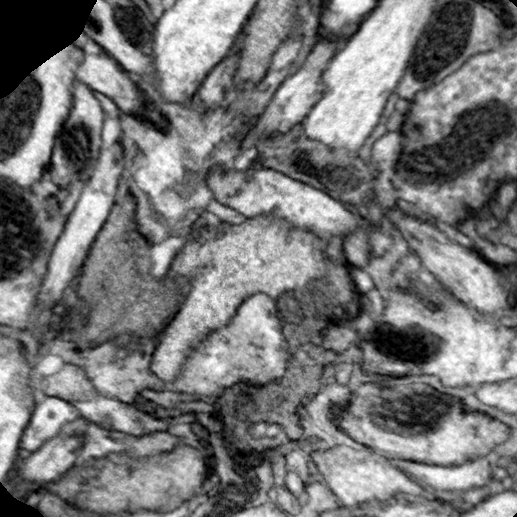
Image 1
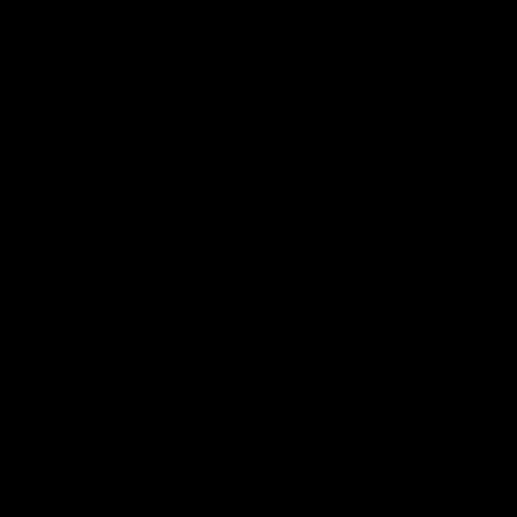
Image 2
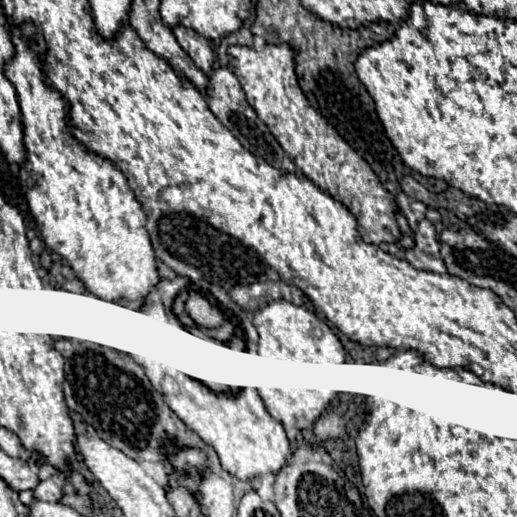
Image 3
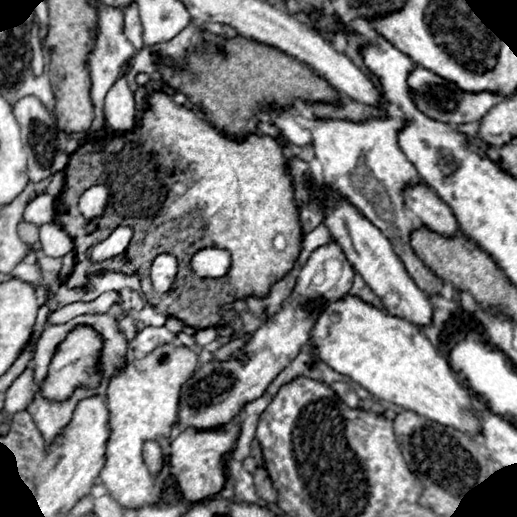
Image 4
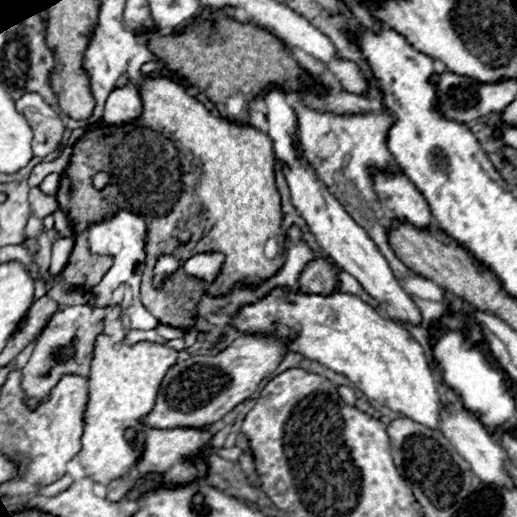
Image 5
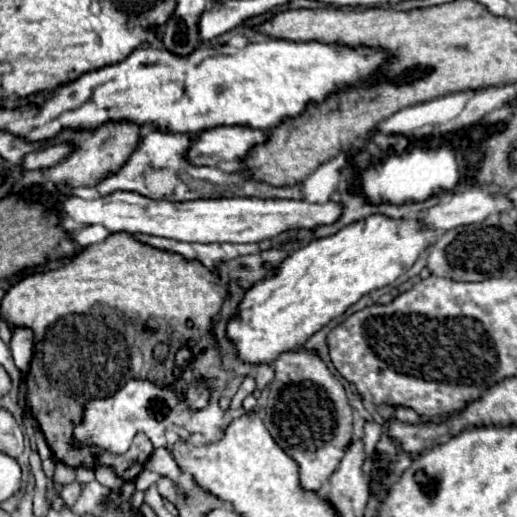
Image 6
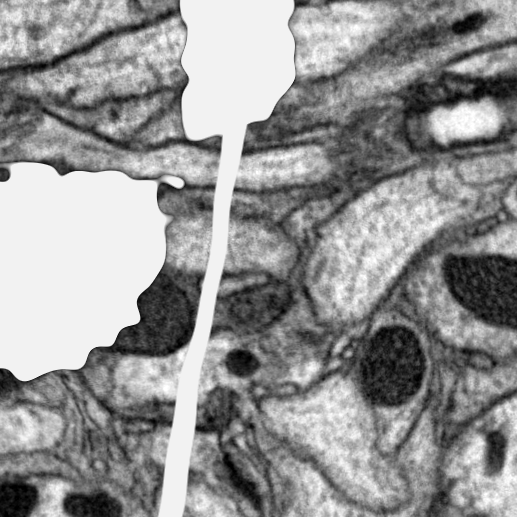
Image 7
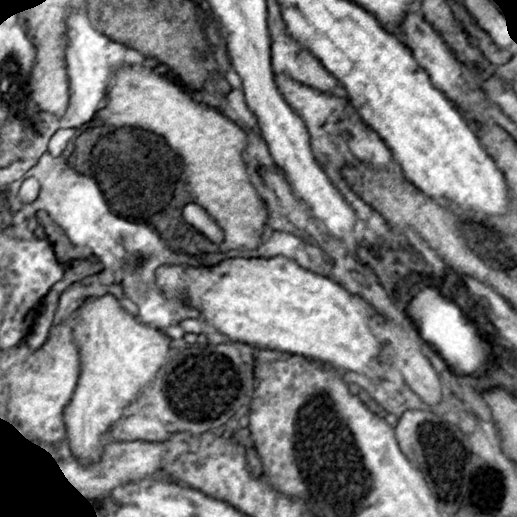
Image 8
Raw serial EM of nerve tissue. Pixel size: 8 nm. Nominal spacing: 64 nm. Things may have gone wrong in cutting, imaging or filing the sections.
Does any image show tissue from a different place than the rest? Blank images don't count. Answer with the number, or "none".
3

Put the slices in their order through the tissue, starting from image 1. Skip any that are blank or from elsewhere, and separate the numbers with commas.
1, 4, 5, 6, 7, 8

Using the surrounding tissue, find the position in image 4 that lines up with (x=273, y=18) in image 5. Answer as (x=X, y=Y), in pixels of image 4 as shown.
(x=263, y=23)

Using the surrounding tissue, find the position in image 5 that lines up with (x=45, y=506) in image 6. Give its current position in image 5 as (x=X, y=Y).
(x=6, y=199)

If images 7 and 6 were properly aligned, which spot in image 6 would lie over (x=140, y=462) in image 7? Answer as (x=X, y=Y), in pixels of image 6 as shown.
(x=80, y=512)

